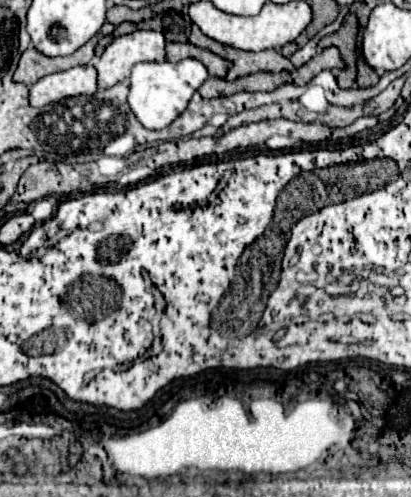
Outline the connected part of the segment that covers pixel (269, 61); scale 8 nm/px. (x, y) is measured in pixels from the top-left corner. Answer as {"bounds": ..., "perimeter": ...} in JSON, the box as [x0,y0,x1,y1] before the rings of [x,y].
{"bounds":[190,26,294,80],"perimeter":[[[192,26],[190,42],[198,48],[206,48],[206,50],[218,54],[220,58],[226,58],[226,60],[232,62],[232,70],[228,70],[226,80],[236,80],[236,78],[256,74],[256,72],[282,72],[282,70],[290,72],[290,70],[294,70],[292,62],[276,50],[244,52],[244,50],[238,50],[238,48],[232,48],[232,46],[222,46],[220,42],[214,42],[212,38],[204,36],[198,30],[198,26]]]}

